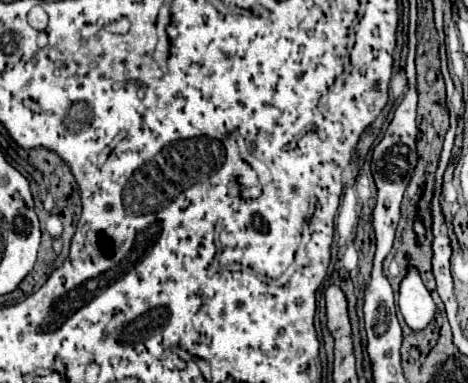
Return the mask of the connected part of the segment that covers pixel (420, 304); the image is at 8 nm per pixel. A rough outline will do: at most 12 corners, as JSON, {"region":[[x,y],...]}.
{"region":[[418,270],[400,284],[398,306],[416,332],[434,316],[434,300]]}

